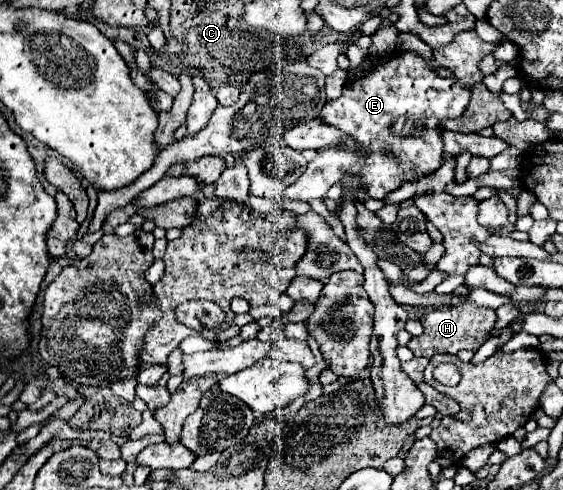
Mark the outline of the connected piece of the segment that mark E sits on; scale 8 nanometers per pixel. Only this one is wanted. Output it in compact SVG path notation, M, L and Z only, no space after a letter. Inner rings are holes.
M471 29L457 33L449 45L433 49L431 63L415 51L395 53L385 63L377 65L367 77L345 83L341 97L327 101L319 119L353 137L365 157L359 157L345 143L323 147L285 195L299 201L325 197L331 185L339 183L345 175L351 175L363 181L373 199L385 199L405 181L415 181L421 175L435 173L445 155L441 121L457 119L465 113L471 99L471 87L481 83L485 77L479 63L485 55L493 53L495 47L497 43L483 41L477 31ZM437 69L451 71L451 77L441 79Z

